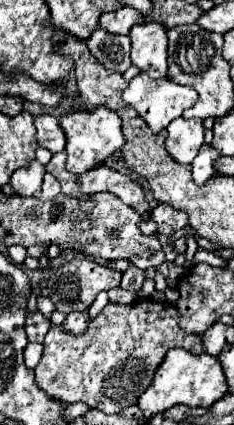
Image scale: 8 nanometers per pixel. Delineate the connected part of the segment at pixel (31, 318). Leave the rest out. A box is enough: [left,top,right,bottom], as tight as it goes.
[24,310,50,342]

